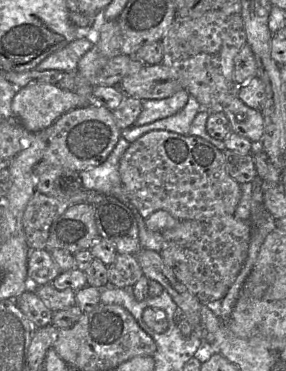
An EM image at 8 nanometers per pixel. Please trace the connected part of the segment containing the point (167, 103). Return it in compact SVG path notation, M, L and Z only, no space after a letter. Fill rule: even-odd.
M180 90L164 99L141 100L142 110L133 126L142 126L172 116L187 103L190 94Z

